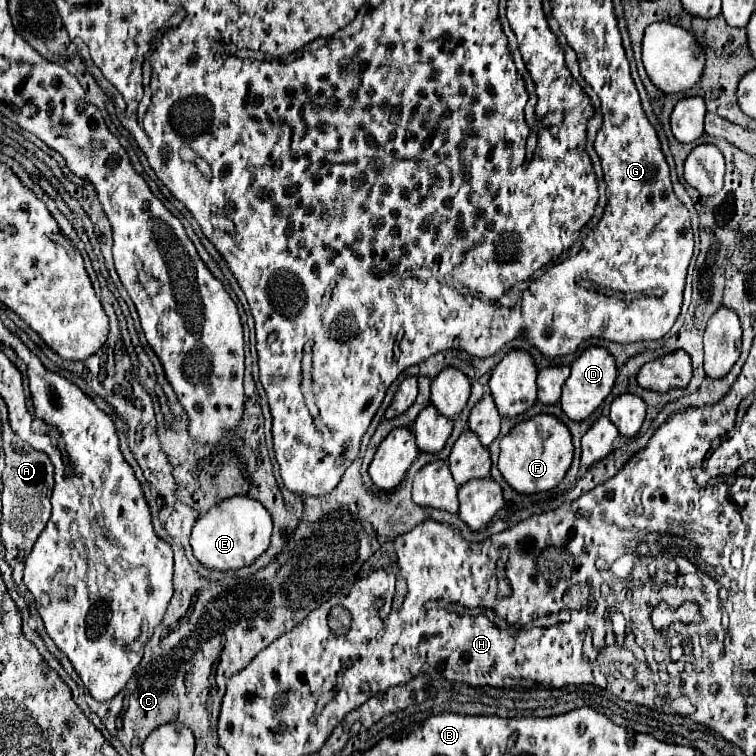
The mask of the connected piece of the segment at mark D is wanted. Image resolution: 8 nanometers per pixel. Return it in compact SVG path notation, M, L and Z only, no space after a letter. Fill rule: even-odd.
M598 346L586 348L582 352L582 356L572 364L572 372L570 372L566 384L562 386L562 398L560 398L562 412L570 420L578 420L578 422L586 420L604 402L604 398L612 392L616 374L618 374L616 362L606 348L598 348Z

